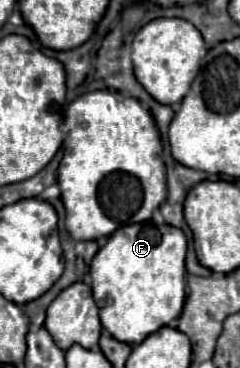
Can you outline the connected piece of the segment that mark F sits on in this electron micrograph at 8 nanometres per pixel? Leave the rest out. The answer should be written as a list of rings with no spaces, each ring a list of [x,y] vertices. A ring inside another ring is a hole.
[[[137,223],[137,225],[125,225],[123,229],[117,229],[107,243],[97,251],[97,255],[91,261],[91,287],[93,297],[99,307],[99,317],[103,329],[107,329],[117,341],[123,341],[127,345],[141,343],[147,335],[155,333],[157,329],[173,323],[185,303],[185,253],[187,253],[187,241],[181,229],[171,225],[161,225],[161,231],[155,223]]]

